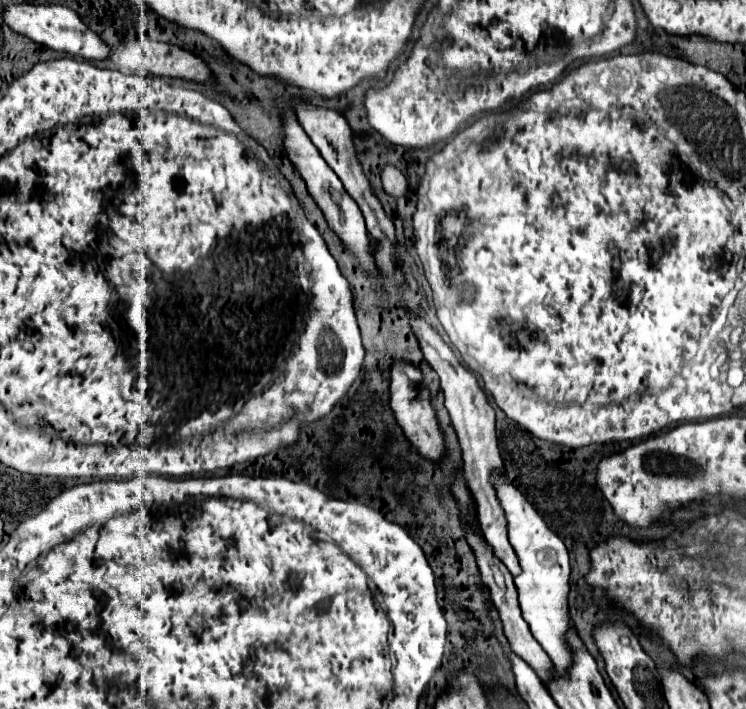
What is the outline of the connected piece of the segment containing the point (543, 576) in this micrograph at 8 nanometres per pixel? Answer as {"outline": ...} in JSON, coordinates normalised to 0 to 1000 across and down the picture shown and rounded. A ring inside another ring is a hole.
{"outline":[[[660,666],[657,680],[662,685],[665,702],[670,705],[673,722],[681,736],[684,767],[700,798],[697,812],[689,815],[689,824],[694,829],[700,869],[708,877],[713,897],[724,906],[724,911],[740,928],[743,939],[751,948],[756,948],[756,942],[761,942],[761,934],[764,934],[764,917],[756,908],[756,894],[761,891],[761,883],[764,883],[761,880],[764,874],[761,869],[761,812],[764,812],[761,776],[756,764],[721,728],[721,722],[705,708],[697,691],[689,688],[689,683],[678,674],[678,669]]]}

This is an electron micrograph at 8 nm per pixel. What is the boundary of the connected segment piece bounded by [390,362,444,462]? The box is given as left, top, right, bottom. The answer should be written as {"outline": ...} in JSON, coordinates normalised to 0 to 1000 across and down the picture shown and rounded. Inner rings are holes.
{"outline":[[[531,511],[525,516],[525,542],[523,542],[523,573],[531,584],[534,598],[539,601],[544,618],[560,632],[560,638],[576,649],[590,649],[595,640],[595,621],[592,621],[592,609],[584,598],[582,590],[582,578],[576,573],[576,556],[574,550],[560,550],[560,544],[566,542],[568,530],[560,519],[555,519],[552,513],[542,513],[542,511]]]}

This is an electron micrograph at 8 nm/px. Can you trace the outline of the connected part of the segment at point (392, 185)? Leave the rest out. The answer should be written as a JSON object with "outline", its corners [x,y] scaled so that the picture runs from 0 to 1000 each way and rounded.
{"outline":[[[517,234],[512,240],[512,260],[515,260],[517,274],[523,274],[525,279],[539,279],[544,274],[544,268],[547,268],[544,251],[528,234]]]}

